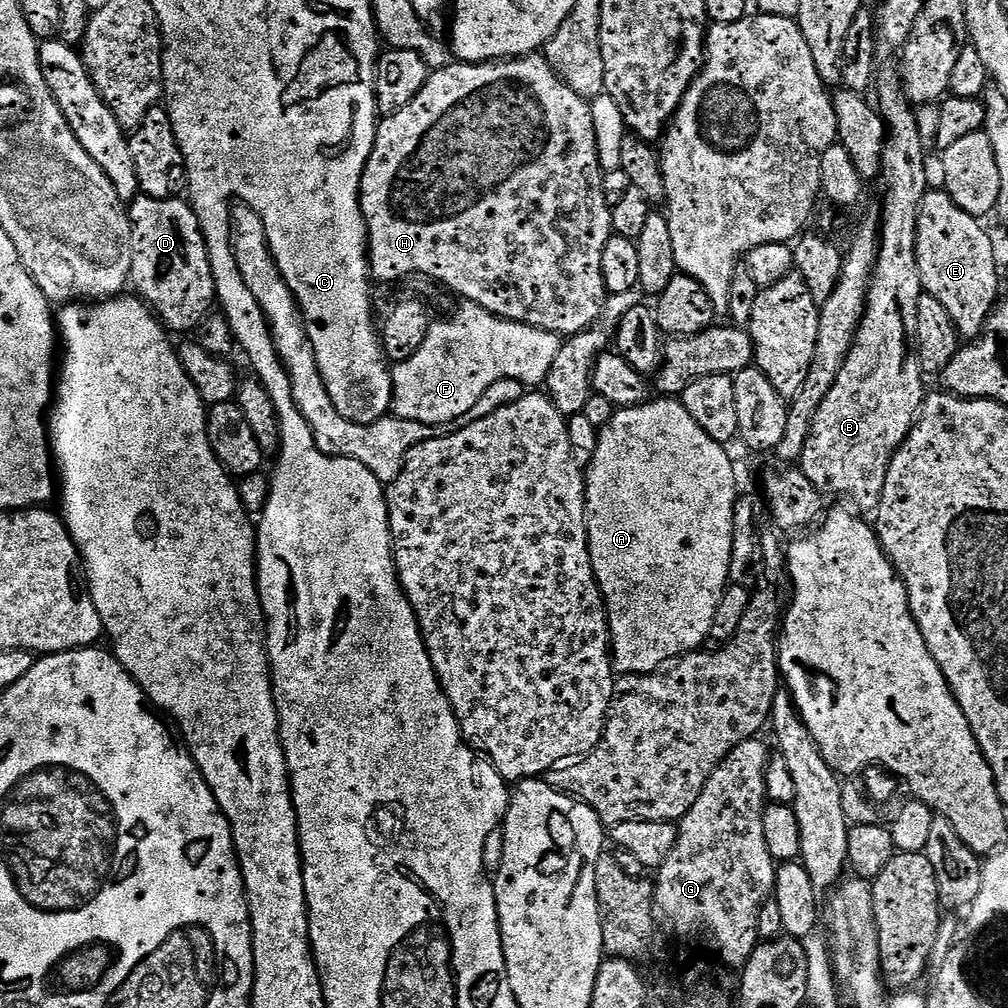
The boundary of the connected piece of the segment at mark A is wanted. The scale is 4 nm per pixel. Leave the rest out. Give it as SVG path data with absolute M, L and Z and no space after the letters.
M652 398L649 399L646 404L630 406L629 408L617 408L616 412L610 418L610 422L606 422L606 426L600 429L598 450L594 450L594 458L588 463L584 477L584 497L588 503L588 549L590 550L590 562L592 563L592 569L596 575L600 592L604 596L604 607L608 609L608 634L610 637L614 668L617 673L627 674L633 672L634 674L642 674L643 672L652 672L658 666L665 664L670 658L685 656L687 652L697 651L697 649L703 645L704 639L710 634L710 626L714 622L714 614L718 610L718 602L724 597L724 590L729 587L730 584L728 571L730 570L734 509L736 509L738 491L736 492L736 468L732 465L731 458L728 457L728 451L729 449L725 447L725 445L714 442L714 438L710 438L710 434L706 434L706 430L702 430L702 426L698 426L698 422L694 422L694 418L690 418L686 406L680 403L679 399L676 398Z

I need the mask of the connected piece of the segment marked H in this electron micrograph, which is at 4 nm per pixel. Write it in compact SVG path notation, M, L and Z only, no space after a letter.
M533 54L515 60L506 60L503 62L489 62L487 64L465 64L463 62L453 62L446 66L445 69L433 71L428 77L426 86L422 86L422 90L418 90L418 98L414 98L414 102L410 102L410 106L402 106L402 110L398 110L394 114L383 117L376 125L376 137L374 138L374 146L370 150L370 158L364 167L362 174L362 182L360 183L360 205L362 206L362 214L364 221L368 227L368 270L373 281L384 284L392 284L395 280L404 280L407 276L425 276L428 280L437 280L444 288L450 288L457 292L461 297L461 301L477 304L479 308L485 308L490 314L500 316L504 320L513 320L519 324L526 326L534 326L538 330L546 330L554 335L567 338L577 336L579 332L584 332L587 328L592 327L601 319L604 311L604 301L606 293L604 290L604 279L602 278L602 252L606 250L606 242L614 235L612 231L612 210L610 207L610 196L604 193L604 180L606 174L600 168L598 162L598 146L594 142L594 118L592 117L592 105L589 101L582 99L578 94L574 94L574 90L570 90L570 86L566 86L562 82L562 78L558 78L558 74L554 74L554 70L548 65L548 61L543 55Z

